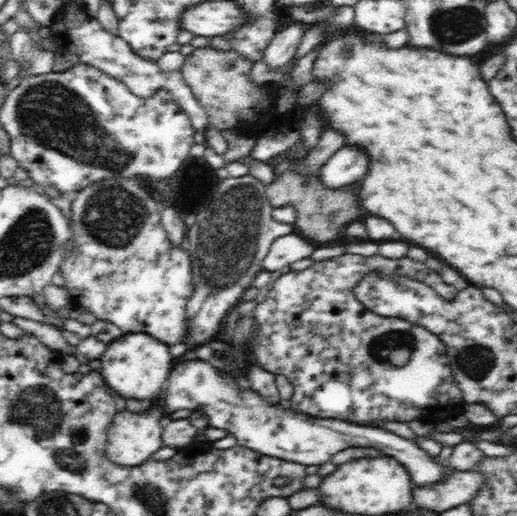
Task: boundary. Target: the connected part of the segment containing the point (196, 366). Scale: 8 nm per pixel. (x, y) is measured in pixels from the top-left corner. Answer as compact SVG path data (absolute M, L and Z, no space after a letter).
M178 360L164 385L164 413L177 409L200 410L209 419L209 425L224 429L236 437L237 444L258 454L298 462L304 465L322 465L332 455L347 447L373 447L395 457L410 474L415 486L424 487L440 483L454 469L447 461L440 463L414 440L406 439L378 426L363 426L355 422L334 418L319 418L294 409L284 410L280 404L268 404L264 397L252 389L242 389L238 382L218 372L206 360Z

